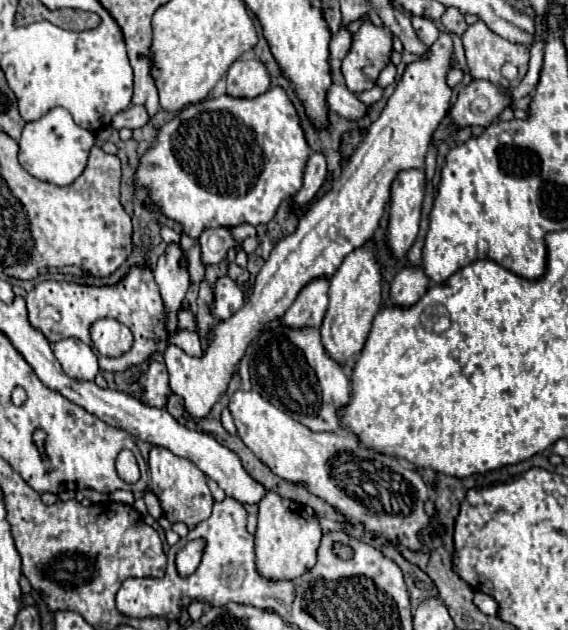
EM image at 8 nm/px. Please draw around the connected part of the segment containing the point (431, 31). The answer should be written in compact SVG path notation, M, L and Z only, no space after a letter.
M412 16L412 26L414 26L414 32L418 34L418 38L426 44L426 46L432 46L440 34L440 30L436 28L436 24L430 20L430 18L424 18L424 16Z

